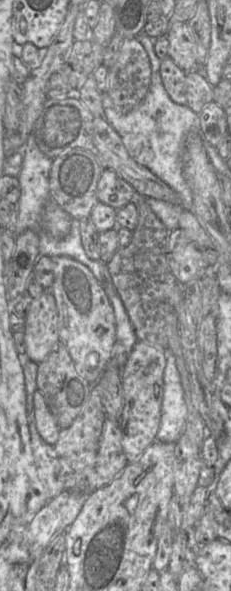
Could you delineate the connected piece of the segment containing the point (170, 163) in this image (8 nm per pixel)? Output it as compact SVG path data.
M144 32L135 38L143 45L151 63L151 85L148 93L145 99L127 114L120 114L108 94L103 93L103 117L121 136L131 158L148 168L178 194L179 204L145 198L163 225L172 231L179 227L179 217L183 210L193 211L192 193L183 177L183 153L187 135L190 132L199 132L199 114L193 112L187 105L177 104L170 99L162 82L161 60L155 53L154 41Z

